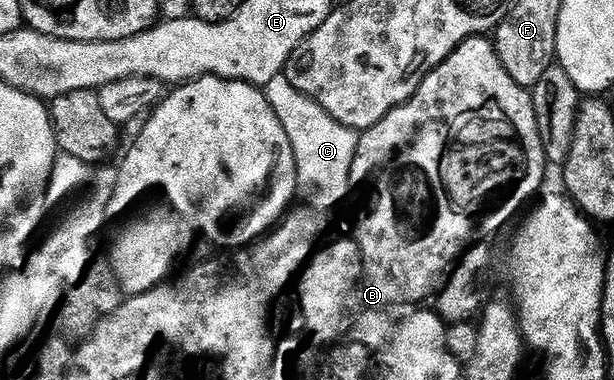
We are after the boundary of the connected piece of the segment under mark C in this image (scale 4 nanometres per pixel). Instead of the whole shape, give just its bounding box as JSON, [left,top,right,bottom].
[264,72,358,211]

